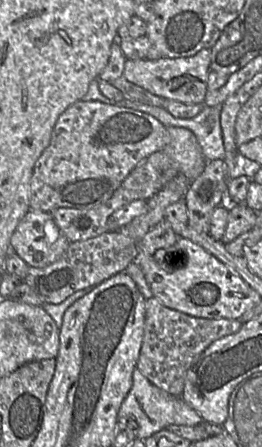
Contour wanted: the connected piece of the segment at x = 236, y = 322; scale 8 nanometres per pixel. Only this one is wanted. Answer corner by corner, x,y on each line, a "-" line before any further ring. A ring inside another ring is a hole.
152,296
145,303
144,336
136,368
155,386
181,397
188,370
214,341
234,334
242,326
239,319
207,319
190,316
164,306

